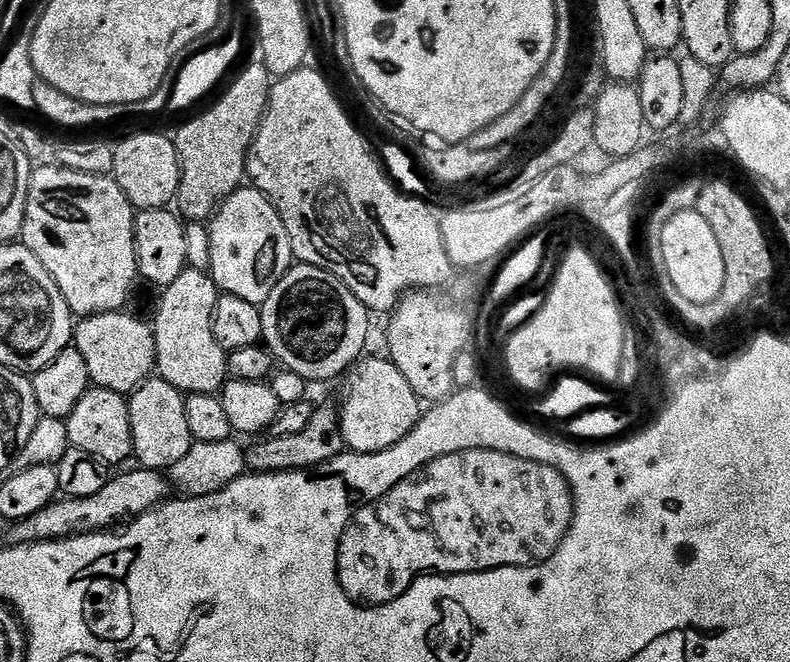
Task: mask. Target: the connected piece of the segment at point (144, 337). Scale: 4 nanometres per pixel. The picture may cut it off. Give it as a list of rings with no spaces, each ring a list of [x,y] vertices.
[[[128,310],[83,317],[74,328],[74,346],[86,361],[89,381],[98,388],[131,394],[156,372],[156,334],[153,325],[131,316]]]

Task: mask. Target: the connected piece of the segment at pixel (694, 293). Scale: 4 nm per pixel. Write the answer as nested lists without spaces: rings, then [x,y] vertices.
[[[694,210],[674,214],[674,218],[659,225],[658,235],[664,263],[663,272],[670,278],[674,290],[678,290],[682,298],[695,304],[714,302],[714,298],[722,294],[722,286],[726,282],[726,262],[722,262],[722,250],[710,222],[706,222],[706,218],[702,218],[702,214]]]

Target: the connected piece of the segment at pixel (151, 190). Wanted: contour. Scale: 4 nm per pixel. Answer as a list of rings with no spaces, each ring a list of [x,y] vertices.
[[[140,132],[137,136],[126,137],[121,144],[117,143],[115,149],[112,176],[133,209],[168,208],[175,201],[180,190],[180,159],[176,153],[176,141],[171,135]]]

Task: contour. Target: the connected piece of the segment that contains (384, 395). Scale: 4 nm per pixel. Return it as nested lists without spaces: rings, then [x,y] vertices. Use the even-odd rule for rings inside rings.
[[[368,359],[357,360],[343,377],[344,397],[338,403],[338,411],[345,445],[354,452],[374,454],[390,450],[390,446],[402,442],[414,430],[422,415],[422,401],[410,390],[410,382],[406,382],[402,370],[391,359]]]

